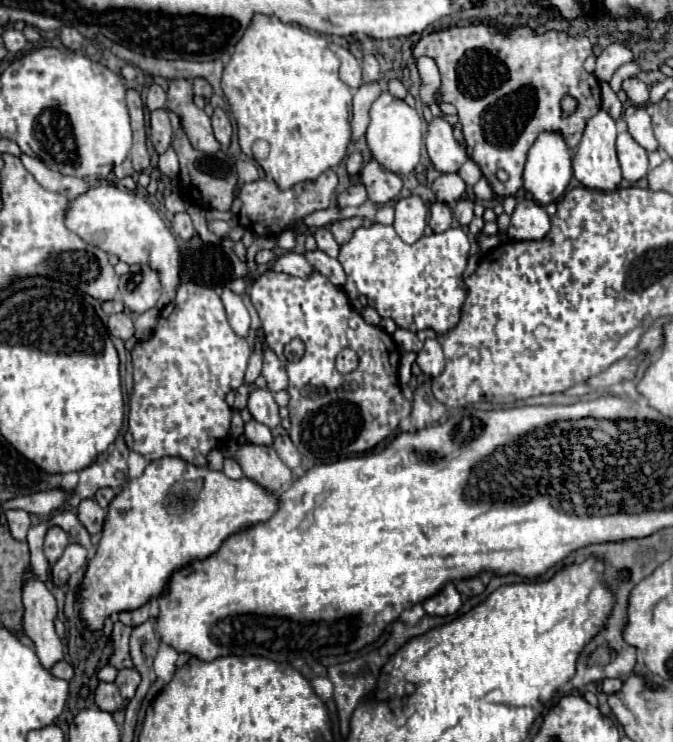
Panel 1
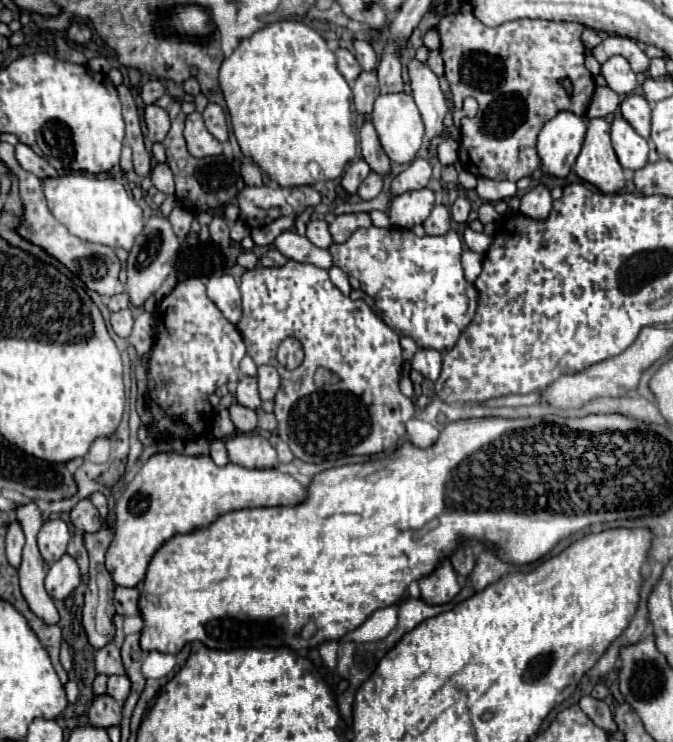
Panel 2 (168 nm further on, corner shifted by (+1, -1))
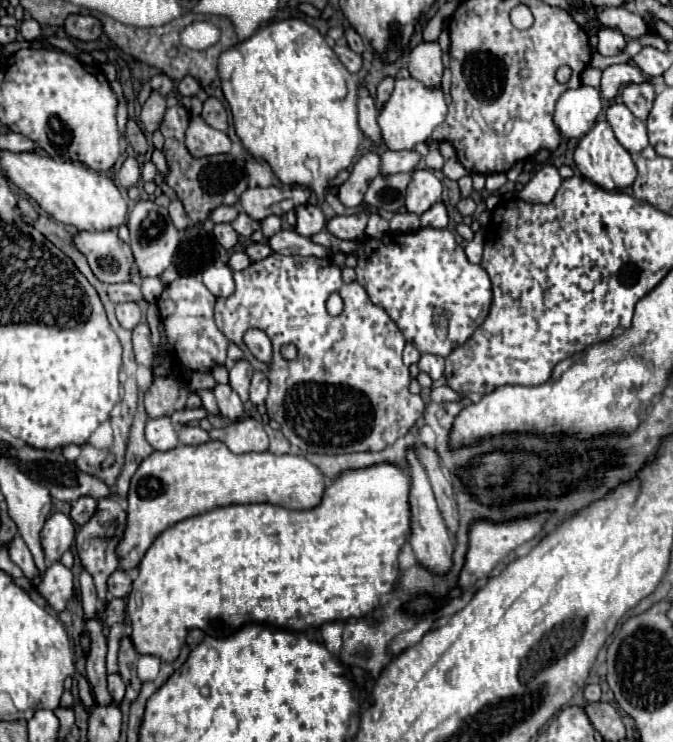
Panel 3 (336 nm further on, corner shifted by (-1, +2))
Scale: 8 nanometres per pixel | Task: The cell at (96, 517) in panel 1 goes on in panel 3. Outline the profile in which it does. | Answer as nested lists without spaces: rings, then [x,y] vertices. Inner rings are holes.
[[[85,496],[85,498],[79,498],[79,500],[73,502],[71,518],[73,518],[79,526],[83,526],[85,522],[89,522],[89,518],[95,514],[95,510],[97,510],[97,500]]]

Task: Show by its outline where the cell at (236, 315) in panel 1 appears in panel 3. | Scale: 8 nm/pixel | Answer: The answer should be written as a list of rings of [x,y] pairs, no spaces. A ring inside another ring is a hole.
[[[209,266],[203,272],[203,284],[217,298],[229,298],[235,292],[233,272],[229,266]]]

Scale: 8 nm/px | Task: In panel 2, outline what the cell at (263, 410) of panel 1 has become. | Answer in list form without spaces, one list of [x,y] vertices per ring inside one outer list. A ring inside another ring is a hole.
[[[241,377],[237,383],[237,401],[253,411],[259,413],[261,407],[261,399],[259,399],[259,391],[257,391],[257,379],[255,377]]]

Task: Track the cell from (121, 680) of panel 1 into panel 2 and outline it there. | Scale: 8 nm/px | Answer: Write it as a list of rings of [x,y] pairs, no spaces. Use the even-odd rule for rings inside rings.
[[[113,675],[113,677],[109,677],[109,681],[107,681],[107,693],[109,693],[119,705],[123,705],[123,701],[127,699],[129,687],[131,687],[131,681],[129,681],[127,675]]]

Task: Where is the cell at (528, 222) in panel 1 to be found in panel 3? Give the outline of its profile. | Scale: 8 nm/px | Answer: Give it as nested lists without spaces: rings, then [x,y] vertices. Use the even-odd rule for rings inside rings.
[[[543,166],[539,172],[533,174],[533,178],[527,182],[527,186],[519,192],[521,200],[531,204],[549,204],[561,186],[561,176],[555,166]]]

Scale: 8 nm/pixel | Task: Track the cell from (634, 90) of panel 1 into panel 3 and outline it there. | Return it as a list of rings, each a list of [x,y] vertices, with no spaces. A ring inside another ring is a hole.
[[[599,30],[599,46],[597,46],[597,52],[601,54],[619,54],[625,50],[627,42],[625,42],[625,36],[617,30]]]

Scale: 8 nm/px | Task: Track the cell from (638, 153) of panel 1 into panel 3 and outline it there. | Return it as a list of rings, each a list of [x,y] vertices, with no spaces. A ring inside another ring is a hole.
[[[621,102],[611,104],[607,110],[607,122],[611,124],[619,144],[629,154],[641,154],[641,150],[649,146],[647,126],[641,120],[637,120],[625,104]]]

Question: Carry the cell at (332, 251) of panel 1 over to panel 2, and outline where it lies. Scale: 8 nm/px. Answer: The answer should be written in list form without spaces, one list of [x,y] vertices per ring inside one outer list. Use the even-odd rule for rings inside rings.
[[[311,219],[311,221],[307,223],[305,237],[307,237],[313,245],[317,245],[317,247],[321,247],[321,249],[327,249],[327,247],[333,243],[331,233],[329,233],[329,227],[327,227],[327,223],[325,223],[323,219]]]

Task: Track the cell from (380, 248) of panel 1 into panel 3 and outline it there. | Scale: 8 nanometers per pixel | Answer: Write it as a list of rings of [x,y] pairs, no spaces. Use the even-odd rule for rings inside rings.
[[[419,228],[415,232],[387,232],[383,238],[363,236],[361,240],[339,240],[327,230],[313,236],[317,244],[325,246],[333,254],[353,254],[357,258],[357,282],[367,290],[371,302],[375,306],[383,306],[389,318],[399,326],[405,340],[413,344],[421,354],[437,354],[447,356],[457,346],[461,346],[475,328],[489,314],[491,304],[491,282],[487,272],[481,266],[469,264],[463,248],[457,244],[455,234],[451,230],[437,228]]]

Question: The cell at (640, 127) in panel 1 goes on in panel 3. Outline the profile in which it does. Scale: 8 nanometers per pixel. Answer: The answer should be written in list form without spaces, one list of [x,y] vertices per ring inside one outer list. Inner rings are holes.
[[[649,82],[629,84],[629,86],[623,88],[621,98],[623,98],[623,104],[631,110],[631,114],[645,122],[649,112],[651,112],[653,100],[655,100],[655,90],[653,90],[653,86]]]

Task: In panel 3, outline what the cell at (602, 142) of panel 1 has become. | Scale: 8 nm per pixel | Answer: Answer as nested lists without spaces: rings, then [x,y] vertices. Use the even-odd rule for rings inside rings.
[[[607,120],[597,122],[579,140],[577,150],[574,150],[574,164],[585,178],[589,178],[591,182],[595,182],[597,186],[601,186],[605,190],[623,190],[623,188],[631,186],[635,176],[637,176],[637,168],[635,168],[635,162],[631,158],[631,154],[617,142],[617,138],[615,138]]]

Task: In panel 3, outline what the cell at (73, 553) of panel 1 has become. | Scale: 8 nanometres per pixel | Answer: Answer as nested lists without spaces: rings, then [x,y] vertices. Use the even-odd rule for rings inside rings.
[[[61,562],[51,564],[45,576],[39,580],[37,592],[55,612],[61,612],[67,606],[67,600],[73,596],[73,572]]]

